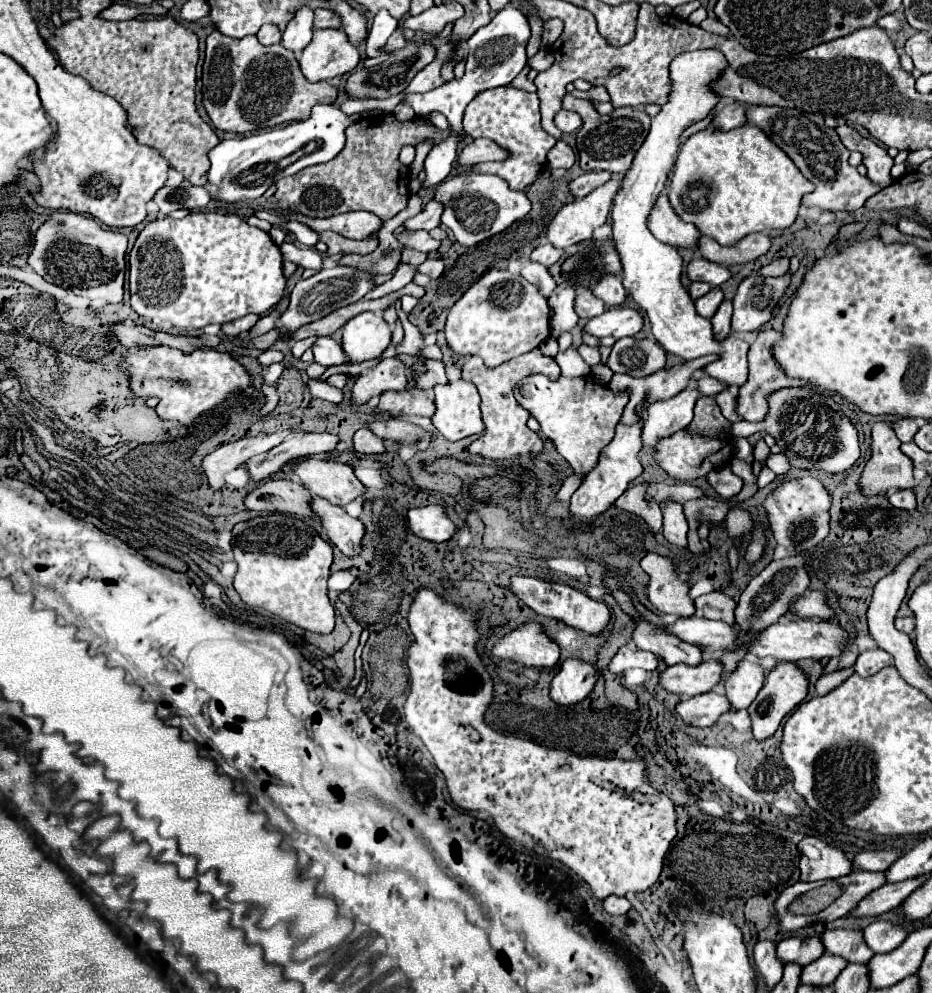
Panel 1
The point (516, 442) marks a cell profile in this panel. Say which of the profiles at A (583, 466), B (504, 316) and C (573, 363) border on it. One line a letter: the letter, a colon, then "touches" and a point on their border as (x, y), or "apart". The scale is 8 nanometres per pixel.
A: touches (523, 379)
B: touches (501, 363)
C: touches (558, 365)

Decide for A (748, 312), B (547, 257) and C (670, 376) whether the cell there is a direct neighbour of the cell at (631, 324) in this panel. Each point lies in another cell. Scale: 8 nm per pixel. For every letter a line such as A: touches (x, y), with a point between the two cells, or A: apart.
A: apart
B: apart
C: apart

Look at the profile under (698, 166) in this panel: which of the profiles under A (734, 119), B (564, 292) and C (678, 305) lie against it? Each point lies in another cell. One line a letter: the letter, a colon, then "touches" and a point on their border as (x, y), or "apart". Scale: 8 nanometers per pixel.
A: touches (727, 130)
B: apart
C: touches (655, 203)

